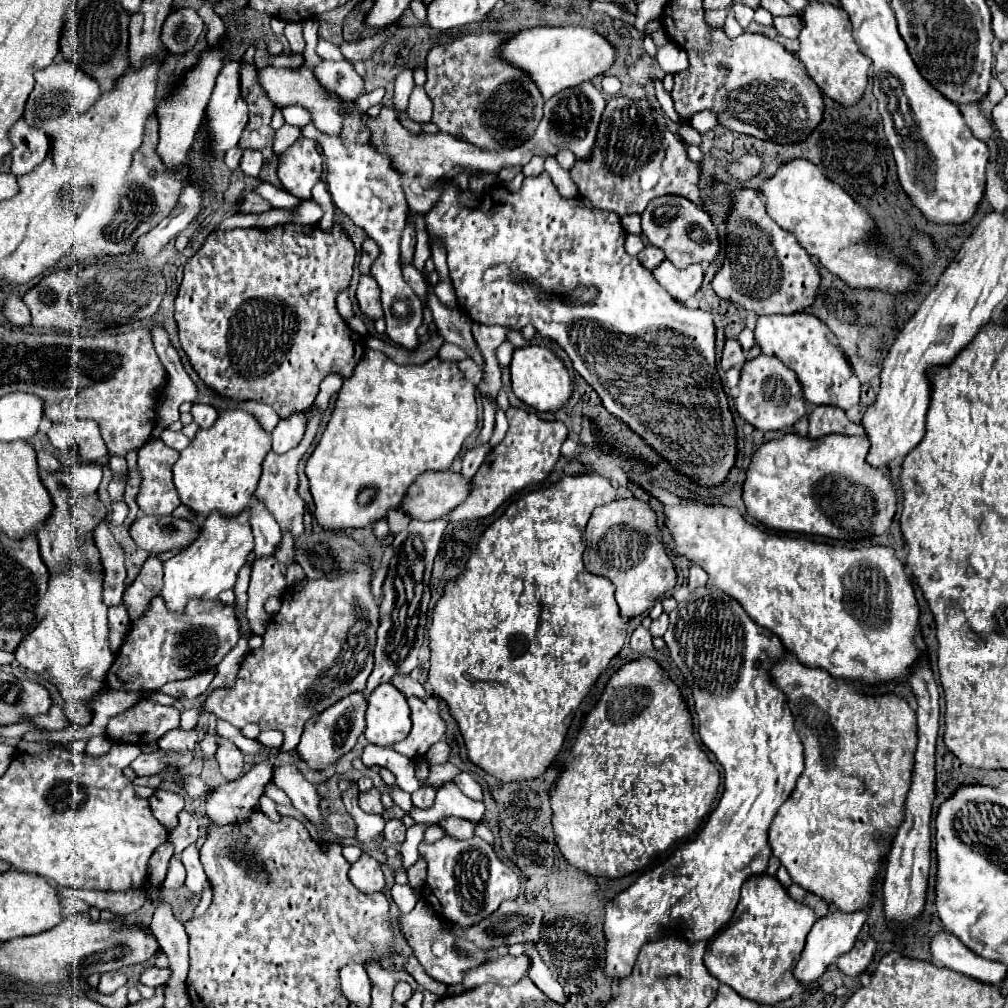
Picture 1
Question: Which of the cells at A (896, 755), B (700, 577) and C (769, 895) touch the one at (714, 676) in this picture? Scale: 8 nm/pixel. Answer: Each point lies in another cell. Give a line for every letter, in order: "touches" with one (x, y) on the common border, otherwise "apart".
A: touches (801, 743)
B: touches (698, 587)
C: touches (737, 904)

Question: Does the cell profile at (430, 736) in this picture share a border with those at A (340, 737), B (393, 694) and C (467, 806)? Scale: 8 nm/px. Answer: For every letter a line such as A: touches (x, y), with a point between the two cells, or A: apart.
A: apart
B: touches (411, 724)
C: apart

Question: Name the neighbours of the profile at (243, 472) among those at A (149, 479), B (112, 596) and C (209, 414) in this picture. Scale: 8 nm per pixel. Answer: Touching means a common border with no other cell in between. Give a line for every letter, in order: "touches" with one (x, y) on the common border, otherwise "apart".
A: touches (172, 479)
B: apart
C: touches (214, 423)

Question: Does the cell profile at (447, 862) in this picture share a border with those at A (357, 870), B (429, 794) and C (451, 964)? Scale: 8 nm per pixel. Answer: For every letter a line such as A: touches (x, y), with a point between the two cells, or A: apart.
A: apart
B: apart
C: touches (436, 912)

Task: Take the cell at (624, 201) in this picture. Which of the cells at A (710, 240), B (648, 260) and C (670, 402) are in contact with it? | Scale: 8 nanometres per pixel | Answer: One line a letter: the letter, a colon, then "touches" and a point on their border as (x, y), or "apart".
A: touches (672, 194)
B: apart
C: touches (608, 210)

